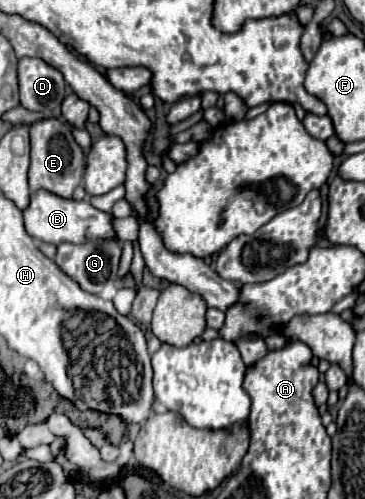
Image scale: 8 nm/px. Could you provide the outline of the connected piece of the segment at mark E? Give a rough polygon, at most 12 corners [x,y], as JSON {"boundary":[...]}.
{"boundary":[[58,118],[30,126],[30,190],[72,198],[84,154]]}

